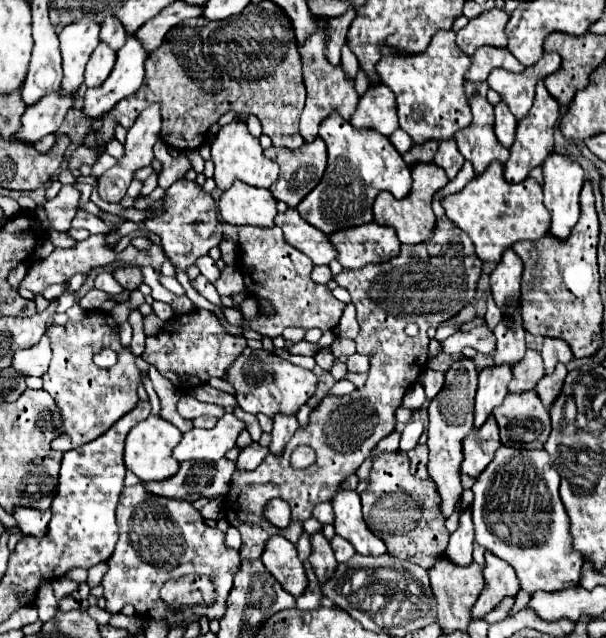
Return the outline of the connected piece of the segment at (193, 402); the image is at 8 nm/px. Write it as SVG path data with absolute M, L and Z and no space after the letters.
M182 395L177 402L177 412L183 416L183 418L197 418L197 416L209 415L215 416L215 418L221 418L225 414L225 410L217 404L205 404L205 402L199 402L197 398L190 395Z

